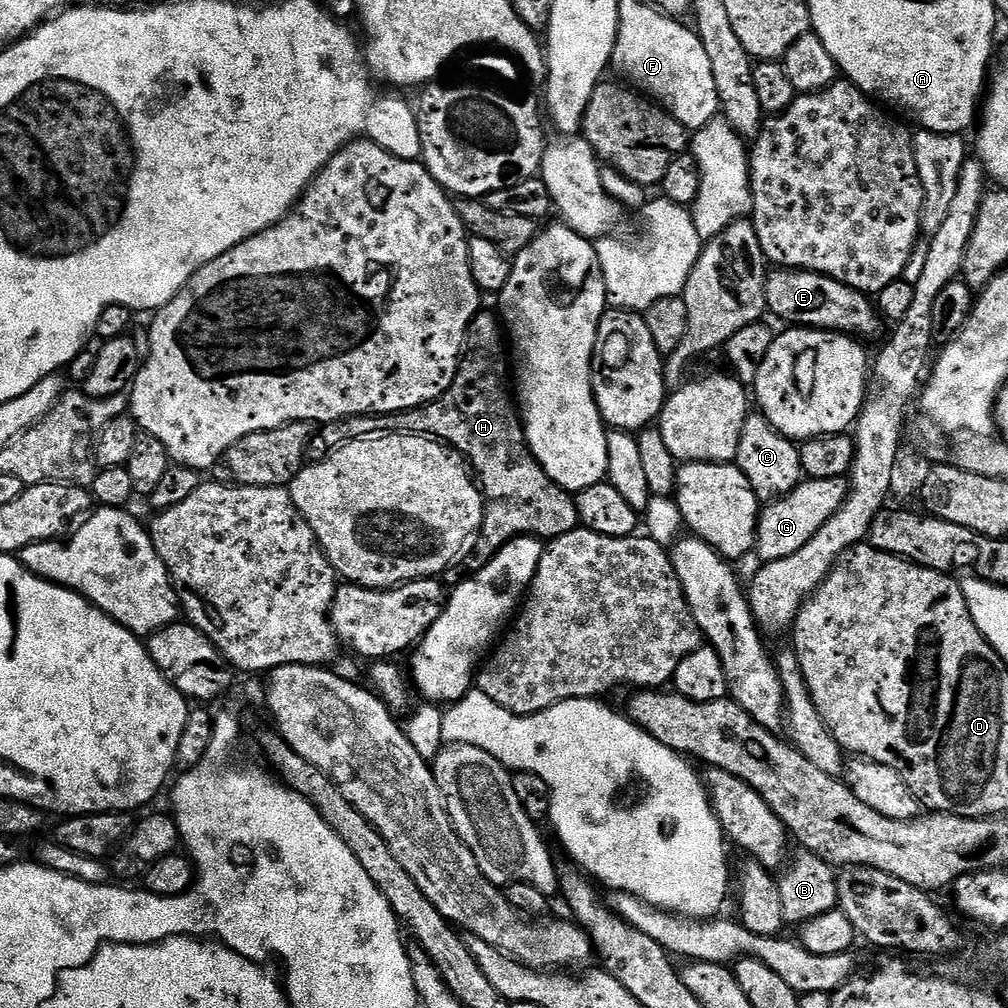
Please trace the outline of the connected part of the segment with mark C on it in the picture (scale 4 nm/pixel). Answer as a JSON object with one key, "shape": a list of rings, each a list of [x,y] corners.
{"shape":[[[750,414],[742,426],[735,464],[746,474],[754,494],[761,502],[780,500],[802,483],[804,471],[800,465],[800,450],[793,441],[776,431],[763,414]]]}

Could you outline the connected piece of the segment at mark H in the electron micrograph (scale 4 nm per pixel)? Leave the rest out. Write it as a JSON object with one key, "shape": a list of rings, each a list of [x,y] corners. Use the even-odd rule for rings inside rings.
{"shape":[[[496,312],[476,313],[468,327],[466,348],[460,367],[456,369],[454,382],[436,400],[428,401],[421,408],[411,408],[409,412],[397,412],[387,416],[349,416],[347,420],[332,420],[322,428],[324,440],[329,444],[327,447],[335,450],[341,444],[349,444],[351,440],[367,440],[377,434],[411,434],[441,441],[455,448],[467,461],[480,491],[484,494],[484,521],[478,536],[489,544],[489,549],[503,548],[517,536],[535,536],[541,542],[551,542],[562,534],[570,534],[580,524],[576,502],[573,493],[549,478],[546,470],[536,461],[532,449],[528,447],[528,436],[524,433],[509,381],[508,384],[504,381],[504,375],[507,372],[509,375],[510,364],[506,359],[506,336],[502,331],[502,320]]]}

